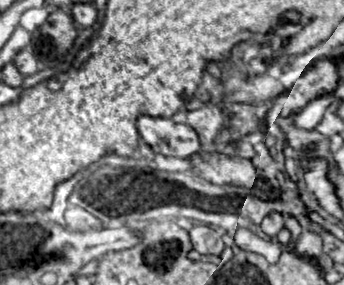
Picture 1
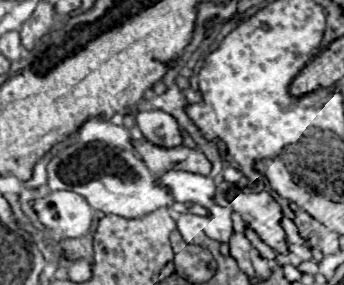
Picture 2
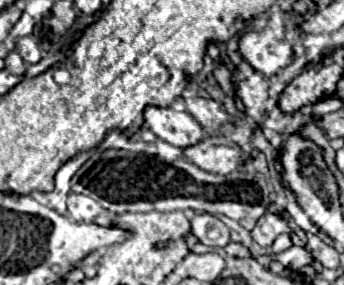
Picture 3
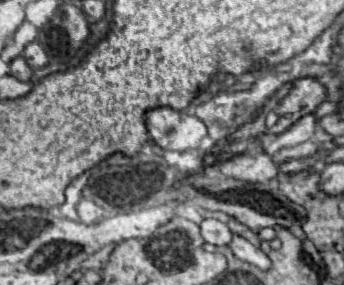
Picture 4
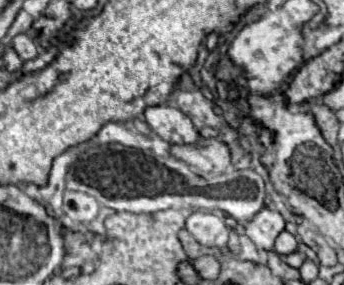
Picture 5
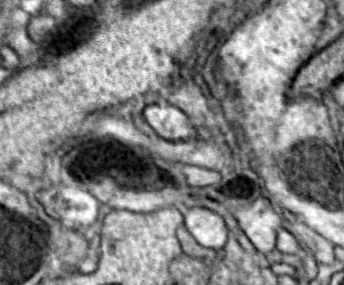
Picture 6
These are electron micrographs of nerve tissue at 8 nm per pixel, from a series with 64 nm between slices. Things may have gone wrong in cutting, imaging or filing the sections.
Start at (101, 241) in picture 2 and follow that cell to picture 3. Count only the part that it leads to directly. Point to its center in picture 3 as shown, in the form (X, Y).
(132, 275)

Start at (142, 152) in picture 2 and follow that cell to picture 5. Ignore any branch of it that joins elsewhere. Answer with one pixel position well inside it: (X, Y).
(209, 156)

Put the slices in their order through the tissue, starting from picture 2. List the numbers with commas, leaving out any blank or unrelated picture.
2, 6, 5, 3, 1, 4

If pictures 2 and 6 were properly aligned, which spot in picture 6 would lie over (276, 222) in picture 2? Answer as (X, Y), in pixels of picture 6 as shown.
(269, 230)

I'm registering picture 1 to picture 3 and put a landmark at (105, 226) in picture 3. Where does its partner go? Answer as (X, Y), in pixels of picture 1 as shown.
(99, 236)

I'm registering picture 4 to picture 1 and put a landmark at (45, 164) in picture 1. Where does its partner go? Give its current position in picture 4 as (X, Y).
(51, 154)

